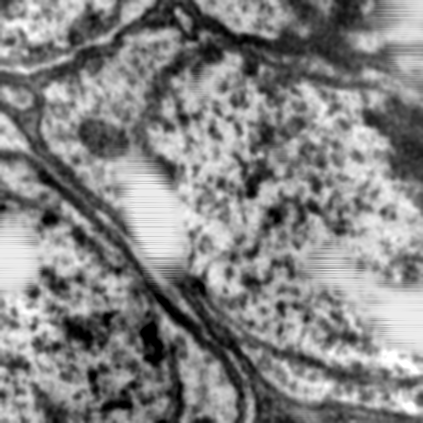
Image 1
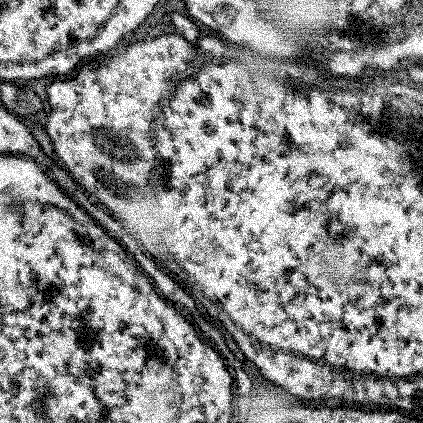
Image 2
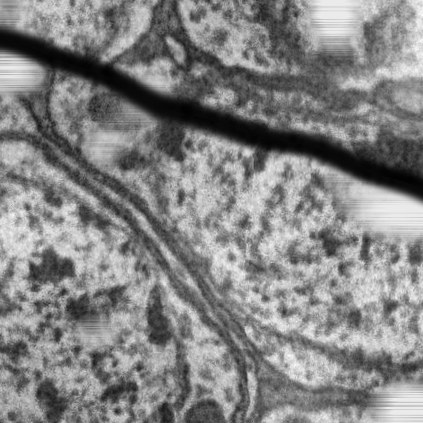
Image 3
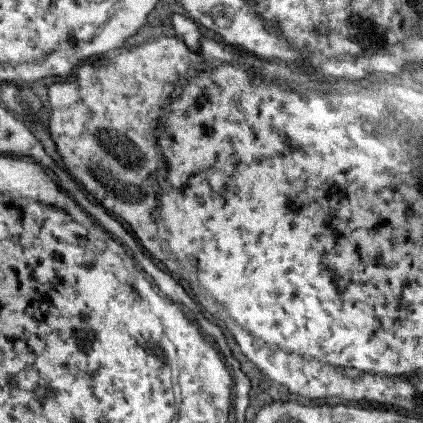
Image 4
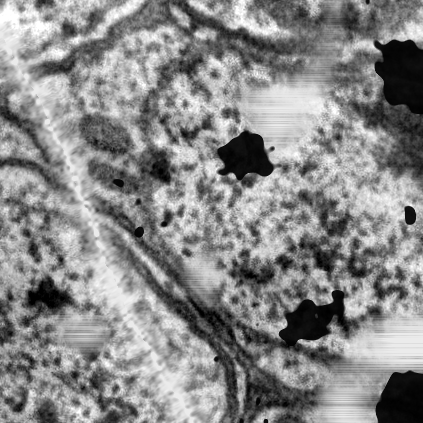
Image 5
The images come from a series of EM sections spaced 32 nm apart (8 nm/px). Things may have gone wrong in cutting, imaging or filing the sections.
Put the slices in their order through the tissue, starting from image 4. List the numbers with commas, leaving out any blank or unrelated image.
4, 2, 5, 3, 1

